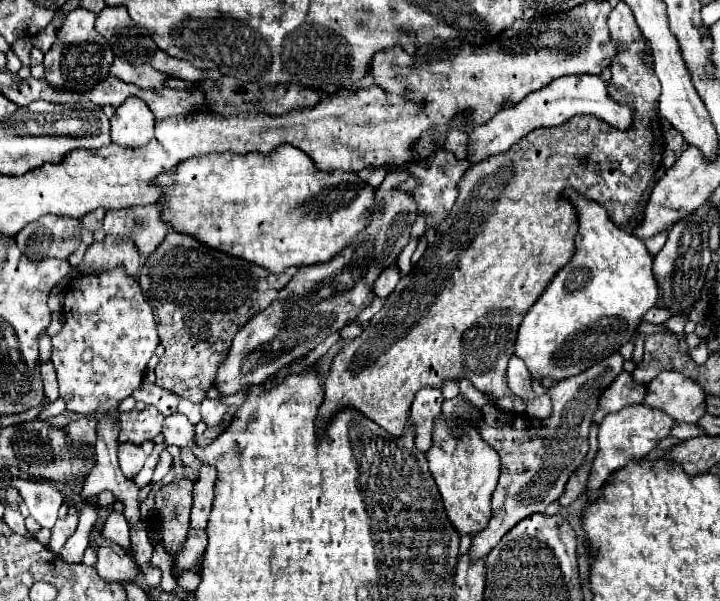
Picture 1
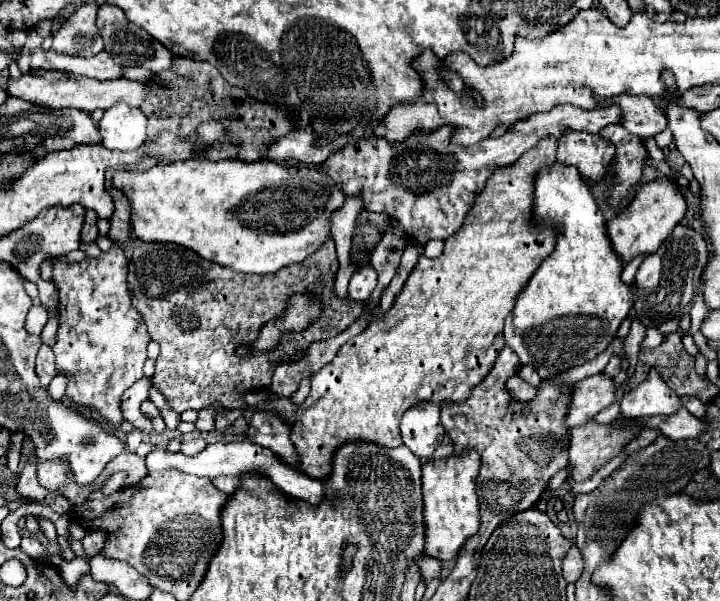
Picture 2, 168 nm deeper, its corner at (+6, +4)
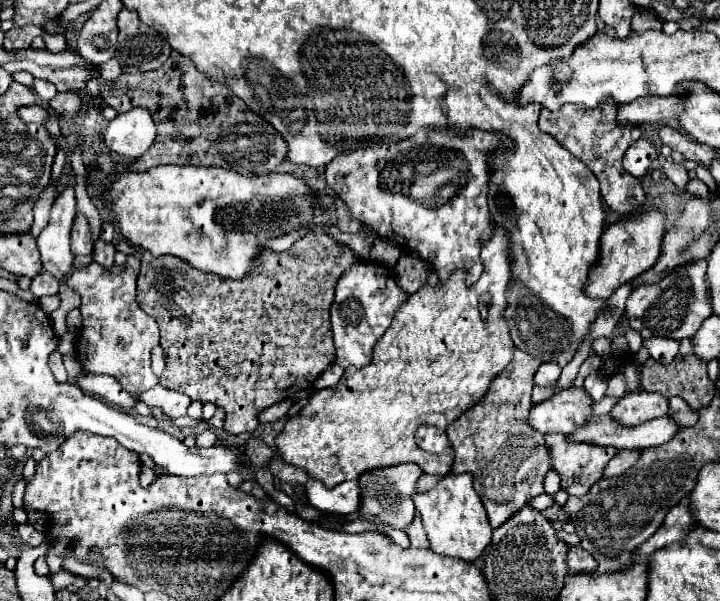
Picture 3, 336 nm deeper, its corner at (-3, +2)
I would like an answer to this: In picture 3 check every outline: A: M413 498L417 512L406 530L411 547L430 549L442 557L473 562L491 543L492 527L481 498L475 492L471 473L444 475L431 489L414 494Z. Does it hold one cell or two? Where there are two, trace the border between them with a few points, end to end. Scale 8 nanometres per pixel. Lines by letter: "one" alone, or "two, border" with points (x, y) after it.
A: two, border (417, 512), (420, 515), (421, 524), (430, 548)

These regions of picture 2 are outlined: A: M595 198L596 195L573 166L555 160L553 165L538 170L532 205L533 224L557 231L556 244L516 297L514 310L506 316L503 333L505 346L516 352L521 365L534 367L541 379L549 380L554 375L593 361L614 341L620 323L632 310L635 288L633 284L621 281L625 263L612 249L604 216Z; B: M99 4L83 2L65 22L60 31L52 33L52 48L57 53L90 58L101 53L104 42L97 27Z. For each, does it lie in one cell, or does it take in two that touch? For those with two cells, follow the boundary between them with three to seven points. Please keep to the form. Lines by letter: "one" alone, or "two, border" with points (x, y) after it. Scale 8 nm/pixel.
A: one
B: one

